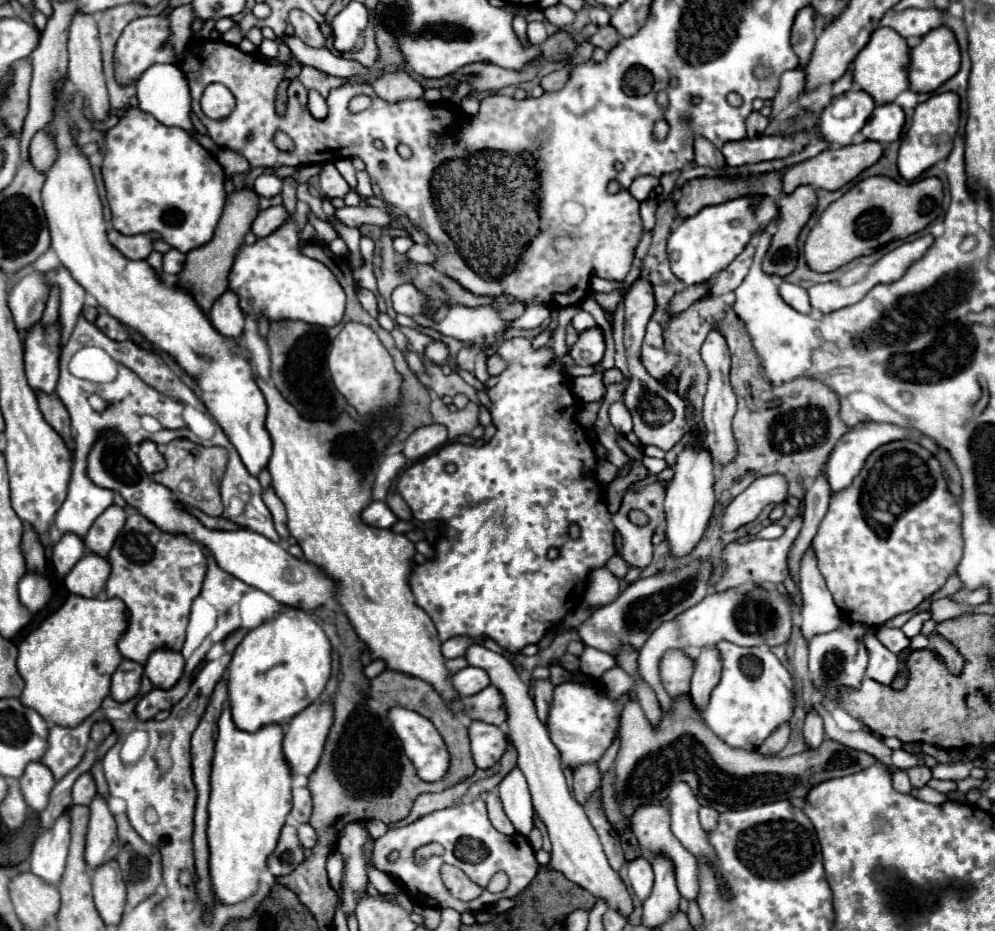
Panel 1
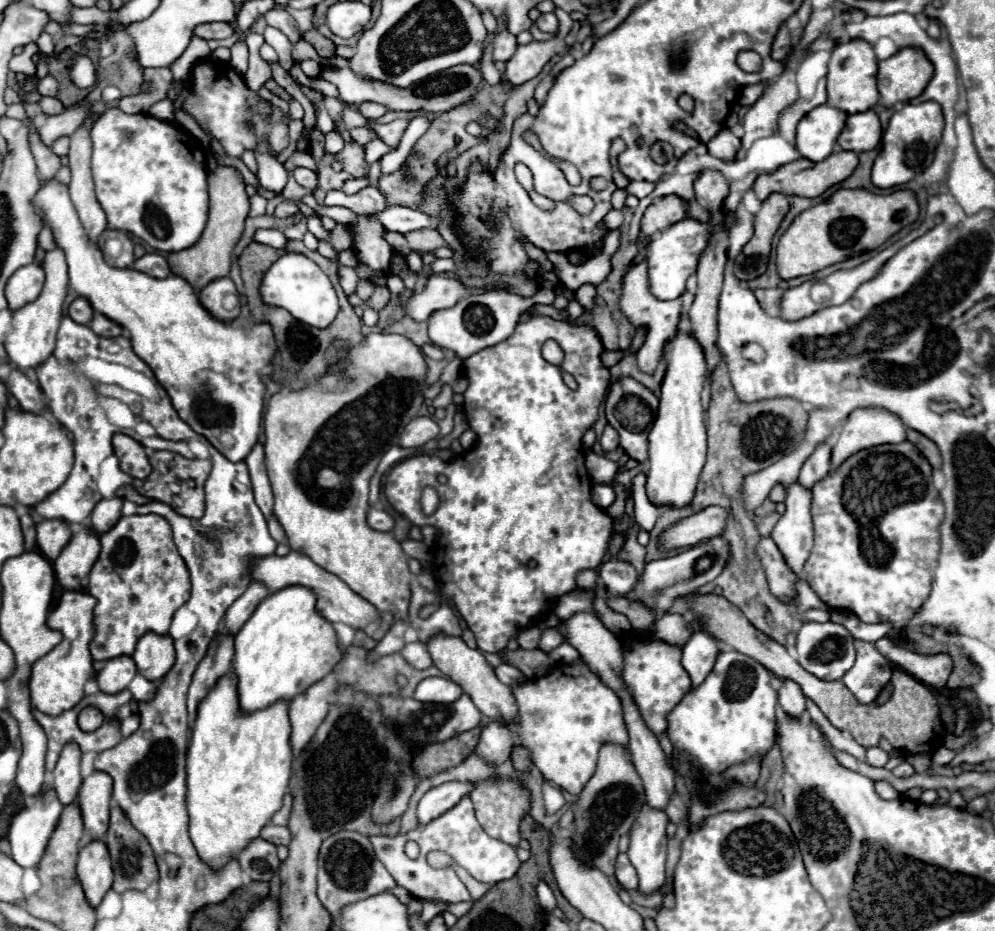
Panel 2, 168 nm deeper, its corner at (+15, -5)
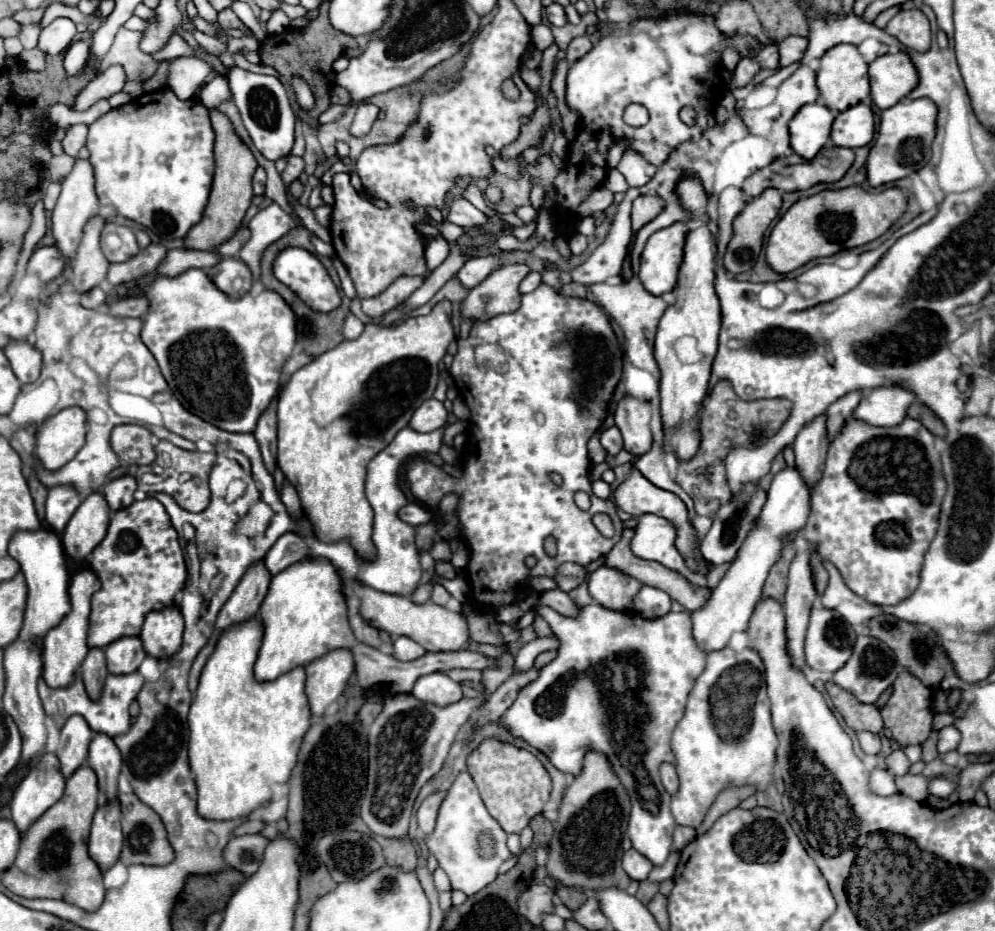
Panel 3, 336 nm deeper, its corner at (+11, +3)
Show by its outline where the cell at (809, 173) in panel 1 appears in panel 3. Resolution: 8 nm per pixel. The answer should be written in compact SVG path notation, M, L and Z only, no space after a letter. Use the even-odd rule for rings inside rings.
M828 144L824 146L816 158L812 158L810 162L808 160L802 160L802 162L794 162L794 156L792 158L778 158L774 160L772 164L768 164L766 168L760 168L756 170L750 178L746 178L742 190L744 194L748 196L760 196L766 188L778 188L780 192L794 192L794 190L808 190L812 188L814 184L820 184L820 182L838 182L846 172L848 168L852 166L854 162L854 150L850 148L840 148L840 146L834 146L834 144Z

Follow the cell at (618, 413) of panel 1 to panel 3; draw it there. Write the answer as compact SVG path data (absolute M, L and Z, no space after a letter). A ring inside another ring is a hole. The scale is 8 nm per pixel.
M610 426L606 428L602 434L600 434L600 442L604 446L604 450L610 454L610 456L616 456L620 450L622 450L622 434L616 426Z

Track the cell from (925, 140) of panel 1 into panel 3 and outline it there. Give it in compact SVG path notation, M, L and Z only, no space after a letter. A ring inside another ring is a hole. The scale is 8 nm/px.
M902 98L898 104L882 112L878 138L868 156L868 184L882 186L900 178L906 178L912 172L918 172L930 162L932 140L936 136L936 118L938 108L928 98Z

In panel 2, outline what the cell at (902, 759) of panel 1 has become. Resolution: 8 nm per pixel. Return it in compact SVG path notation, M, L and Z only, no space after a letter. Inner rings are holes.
M878 746L866 748L866 762L870 766L884 766L888 762L888 754L882 748L878 748Z

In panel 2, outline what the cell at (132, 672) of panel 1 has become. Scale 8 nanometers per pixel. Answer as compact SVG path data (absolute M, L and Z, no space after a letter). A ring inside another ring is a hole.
M118 656L118 658L106 660L104 668L96 674L96 682L102 692L116 694L116 692L128 688L128 684L136 676L136 672L138 670L136 670L132 656Z

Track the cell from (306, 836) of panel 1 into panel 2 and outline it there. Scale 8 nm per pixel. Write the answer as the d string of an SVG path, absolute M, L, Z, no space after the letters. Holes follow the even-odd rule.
M266 824L264 828L262 828L262 832L260 832L260 838L262 840L268 840L268 842L272 842L272 844L284 844L284 846L288 846L288 840L290 840L290 832L288 832L288 828L286 826L274 826L274 824Z

